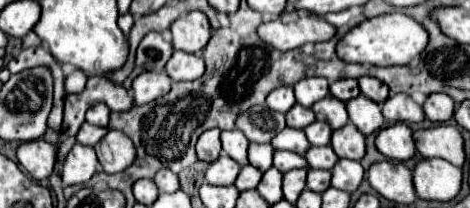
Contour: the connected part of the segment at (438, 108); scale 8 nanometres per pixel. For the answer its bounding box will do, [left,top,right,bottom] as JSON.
[424,93,454,123]

